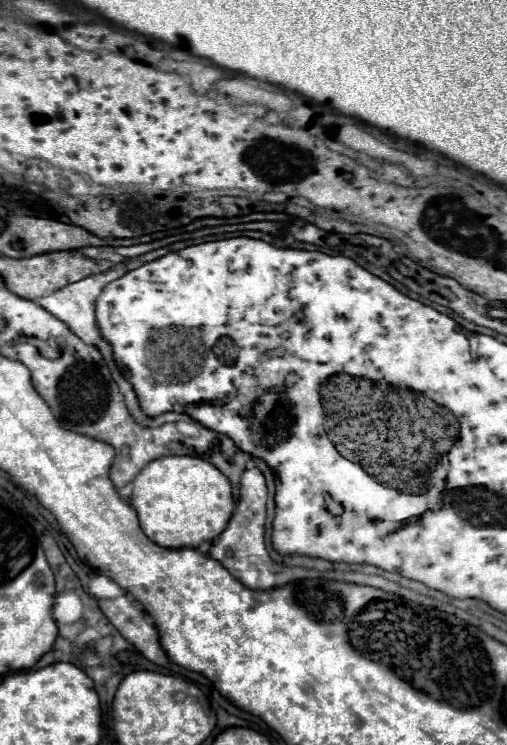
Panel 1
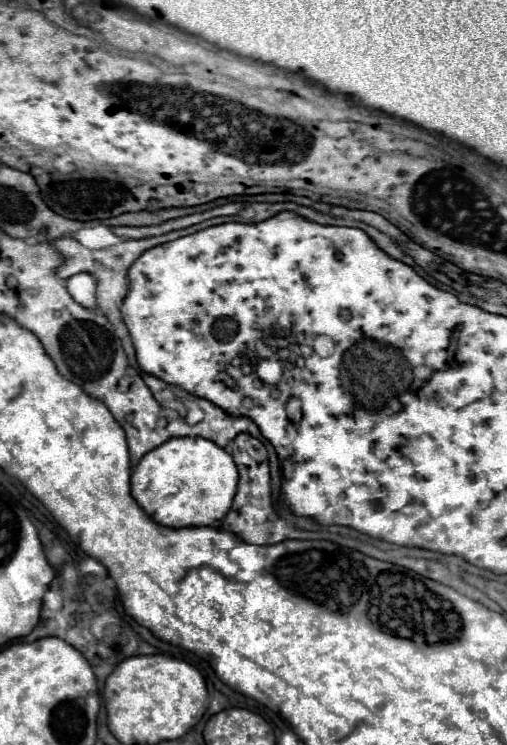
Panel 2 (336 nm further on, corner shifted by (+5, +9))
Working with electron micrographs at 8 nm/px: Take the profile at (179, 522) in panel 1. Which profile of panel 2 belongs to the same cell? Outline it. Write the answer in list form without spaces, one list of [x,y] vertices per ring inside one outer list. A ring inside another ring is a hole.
[[[173,437],[149,451],[131,475],[131,495],[139,507],[159,525],[203,527],[221,521],[237,491],[237,465],[219,445],[203,437]]]

